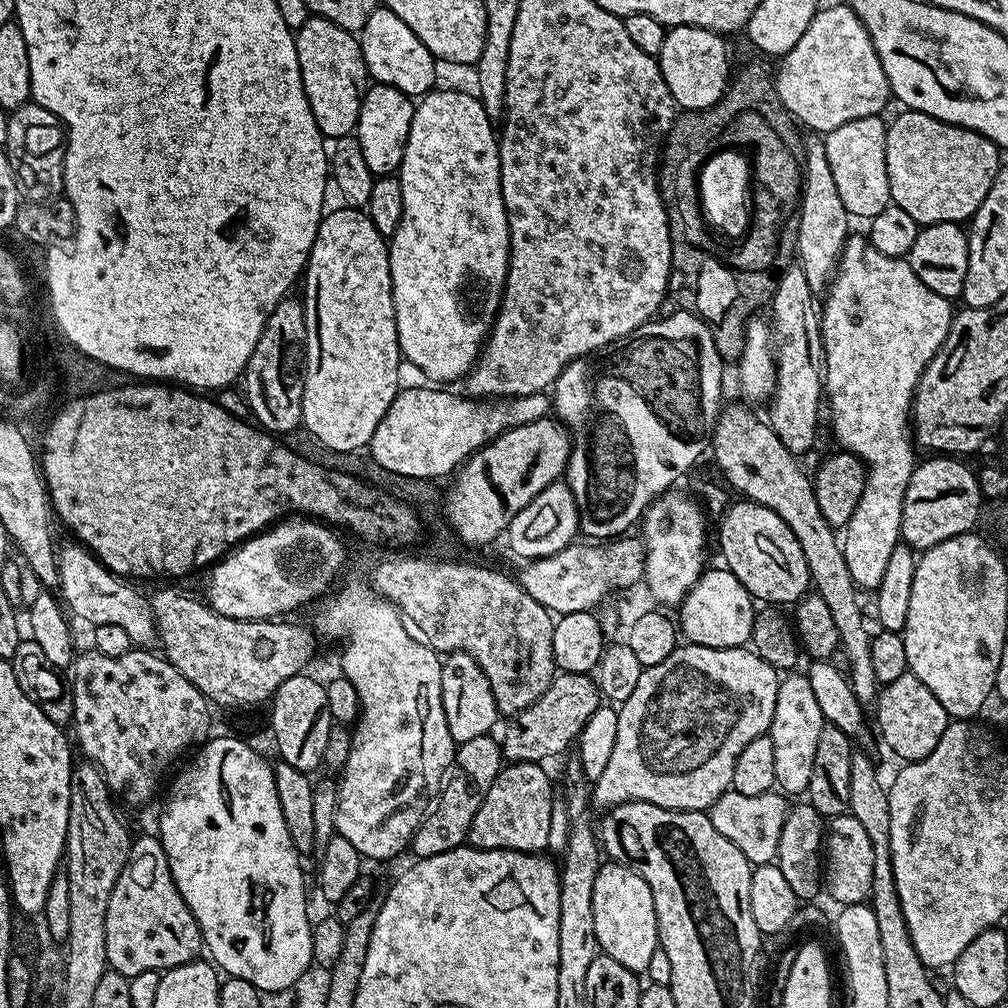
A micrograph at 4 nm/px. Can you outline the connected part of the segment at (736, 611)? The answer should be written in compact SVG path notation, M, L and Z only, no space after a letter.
M709 567L700 581L688 591L688 597L678 608L678 628L689 644L711 648L739 648L751 641L758 608L746 586L742 586L742 582L738 582L738 578L734 578L727 567L719 567Z

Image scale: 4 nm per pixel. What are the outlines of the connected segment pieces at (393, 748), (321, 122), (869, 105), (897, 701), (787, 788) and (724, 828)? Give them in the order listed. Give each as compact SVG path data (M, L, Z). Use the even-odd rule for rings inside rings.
M367 583L339 588L323 601L320 624L326 635L344 640L339 671L351 682L354 690L358 690L360 714L351 733L348 761L338 780L336 831L342 838L354 842L365 861L392 860L396 852L388 845L388 824L384 819L403 808L427 809L430 797L441 787L451 768L452 753L456 751L457 743L446 726L446 714L442 710L442 660L435 648L428 647L413 635L400 611L389 600L373 592Z
M309 15L302 27L295 29L294 35L302 86L310 102L314 122L318 122L318 130L325 138L349 135L358 122L360 104L370 80L359 39L342 30L342 26L334 26L334 22L313 15Z
M840 2L833 8L821 7L810 22L806 34L798 38L798 46L790 49L779 64L780 69L775 69L774 72L774 83L780 101L784 103L784 109L789 116L799 121L803 127L805 124L813 133L827 134L838 126L846 126L846 122L854 122L867 116L880 116L888 100L890 101L888 79L874 50L874 42L870 42L866 26L862 26L862 22L847 3Z
M907 671L895 682L881 687L874 705L878 736L884 739L884 744L900 759L900 762L911 762L926 758L934 746L948 729L950 717L948 711L930 694L930 686L926 686L912 672ZM880 727L880 732L879 728Z
M788 674L781 679L770 729L774 742L776 788L789 797L796 796L799 792L800 795L807 793L810 786L810 770L814 770L814 750L818 746L818 734L822 734L822 726L826 723L822 710L814 699L814 690L807 675L794 675L796 674Z
M729 790L714 801L707 813L718 834L722 834L722 838L730 838L730 842L734 842L734 846L738 846L738 850L742 850L742 854L746 854L748 861L755 866L771 864L776 860L778 842L782 838L782 826L788 817L789 807L789 801L776 790L753 796Z

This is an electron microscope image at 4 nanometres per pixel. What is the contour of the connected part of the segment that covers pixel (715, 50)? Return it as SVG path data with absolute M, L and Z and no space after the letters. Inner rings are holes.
M678 26L665 31L658 59L662 78L666 78L666 86L670 86L670 94L677 109L709 108L724 96L730 83L728 48L724 45L724 40L721 33L698 26Z

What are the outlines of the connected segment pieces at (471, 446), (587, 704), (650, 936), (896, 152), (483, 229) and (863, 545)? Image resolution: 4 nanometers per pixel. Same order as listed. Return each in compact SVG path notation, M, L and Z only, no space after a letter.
M443 387L408 388L397 391L394 402L390 402L390 424L392 420L392 460L390 467L396 474L409 475L410 478L439 481L439 476L451 477L460 465L473 452L489 444L496 436L506 430L526 426L526 422L538 422L553 411L552 397L547 391L509 396L507 398L469 398L467 395L455 396L452 392L443 392Z
M557 671L553 676L546 694L542 698L523 709L518 715L511 717L502 735L502 756L508 762L548 762L551 756L559 752L567 753L574 741L586 726L590 714L601 707L602 697L595 679L591 675L583 676L580 672Z
M601 863L598 878L594 878L594 930L600 952L622 962L632 972L644 974L658 946L656 911L650 886L627 864Z
M904 110L901 113L901 116L893 118L892 124L890 120L886 134L886 174L890 178L892 203L906 210L906 214L910 214L910 218L914 218L921 226L938 222L960 224L971 221L978 206L982 206L982 198L986 198L986 190L990 190L994 182L994 174L1000 169L1001 149L969 128L959 128L921 112Z
M444 88L433 90L426 96L419 97L416 109L414 110L414 118L410 122L410 134L406 138L406 150L402 154L402 162L398 169L400 185L402 186L402 222L398 222L398 230L390 237L388 245L388 257L390 258L390 278L392 279L392 297L394 298L394 314L396 315L396 329L398 330L398 342L400 343L400 355L405 361L408 360L421 372L424 376L429 376L429 381L444 382L440 380L456 380L467 376L477 358L480 357L480 349L484 347L484 341L488 339L488 333L492 331L492 323L496 321L496 314L500 311L500 302L504 298L504 283L506 282L506 274L508 273L508 255L510 254L510 230L508 229L508 211L504 205L502 198L502 182L500 181L500 145L498 143L498 132L494 127L494 120L487 116L483 110L483 104L478 95L468 92L455 92L452 88Z
M856 234L849 235L848 240L844 244L844 249L840 255L840 261L836 267L836 274L829 284L826 295L822 300L822 311L820 313L820 333L824 339L824 387L826 389L826 408L832 411L832 432L836 435L836 440L841 449L846 452L854 453L858 459L864 463L864 467L868 473L866 486L862 490L862 498L858 498L858 507L855 508L854 514L850 514L850 522L846 526L848 537L842 540L843 552L846 558L846 564L849 566L850 578L857 589L875 590L880 587L882 582L882 574L886 574L886 565L890 562L890 554L894 554L894 546L901 543L900 527L902 526L902 506L906 498L906 486L910 486L910 478L914 474L918 463L917 445L914 443L914 428L910 423L912 416L912 401L916 398L916 387L922 378L922 374L926 370L926 366L936 355L942 346L942 342L946 342L946 334L952 325L952 317L954 315L953 301L942 294L934 294L934 290L930 290L930 286L926 286L926 282L922 282L922 278L918 278L918 274L914 274L914 270L909 266L907 259L899 256L887 256L882 254L882 250L874 250L874 246L868 240L867 235Z

